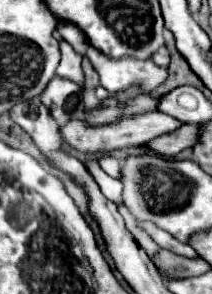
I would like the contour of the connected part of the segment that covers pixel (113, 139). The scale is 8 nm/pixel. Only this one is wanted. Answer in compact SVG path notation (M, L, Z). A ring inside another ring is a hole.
M153 112L153 114L137 114L137 118L121 118L109 126L89 126L85 120L69 120L59 130L61 130L61 138L67 146L71 146L79 152L85 152L85 154L97 154L97 152L107 154L107 152L113 152L119 148L145 144L145 142L153 140L155 136L167 134L179 126L181 126L179 120L175 120L167 114L161 114L161 112Z

